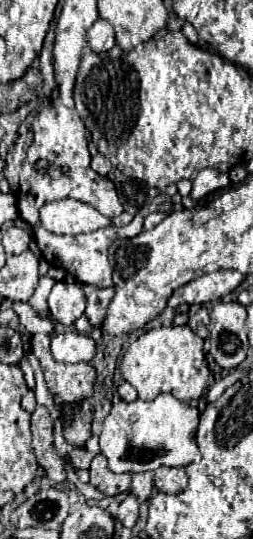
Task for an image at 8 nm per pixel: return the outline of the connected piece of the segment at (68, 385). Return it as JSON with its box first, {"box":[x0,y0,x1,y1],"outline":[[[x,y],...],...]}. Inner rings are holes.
{"box":[31,334,95,410],"outline":[[[35,334],[31,338],[33,354],[39,358],[45,382],[53,394],[55,404],[65,410],[71,404],[79,404],[89,398],[95,388],[95,368],[87,362],[81,364],[61,364],[55,362],[49,352],[49,336]]]}

